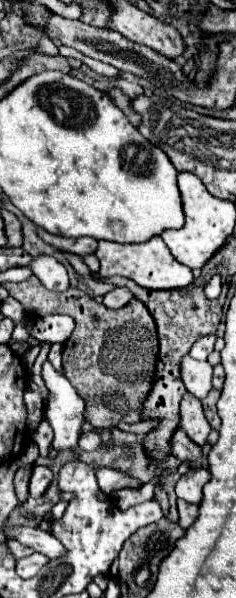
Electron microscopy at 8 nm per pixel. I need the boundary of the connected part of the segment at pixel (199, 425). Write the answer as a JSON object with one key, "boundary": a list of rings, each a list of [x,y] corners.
{"boundary":[[[188,392],[180,400],[180,428],[198,446],[204,446],[208,440],[208,434],[210,434],[210,424],[202,412],[200,400],[190,396]]]}

